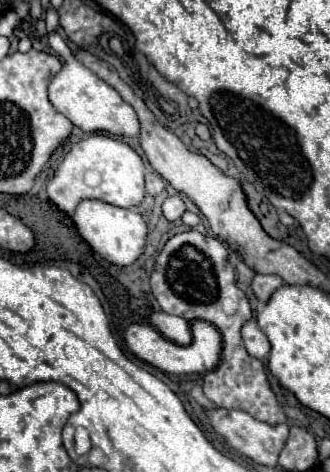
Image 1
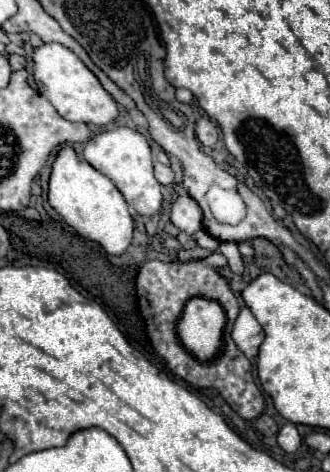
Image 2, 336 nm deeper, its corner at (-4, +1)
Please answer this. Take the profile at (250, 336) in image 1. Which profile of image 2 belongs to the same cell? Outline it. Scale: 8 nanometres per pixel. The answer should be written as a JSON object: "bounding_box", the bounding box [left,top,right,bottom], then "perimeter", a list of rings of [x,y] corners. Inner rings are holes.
{"bounding_box":[231,306,265,358],"perimeter":[[[247,306],[241,308],[237,320],[235,320],[235,326],[233,326],[233,332],[231,332],[237,348],[247,356],[247,358],[255,358],[257,352],[259,352],[259,346],[265,338],[263,334],[263,328],[259,326],[257,318],[251,314],[251,310]]]}

